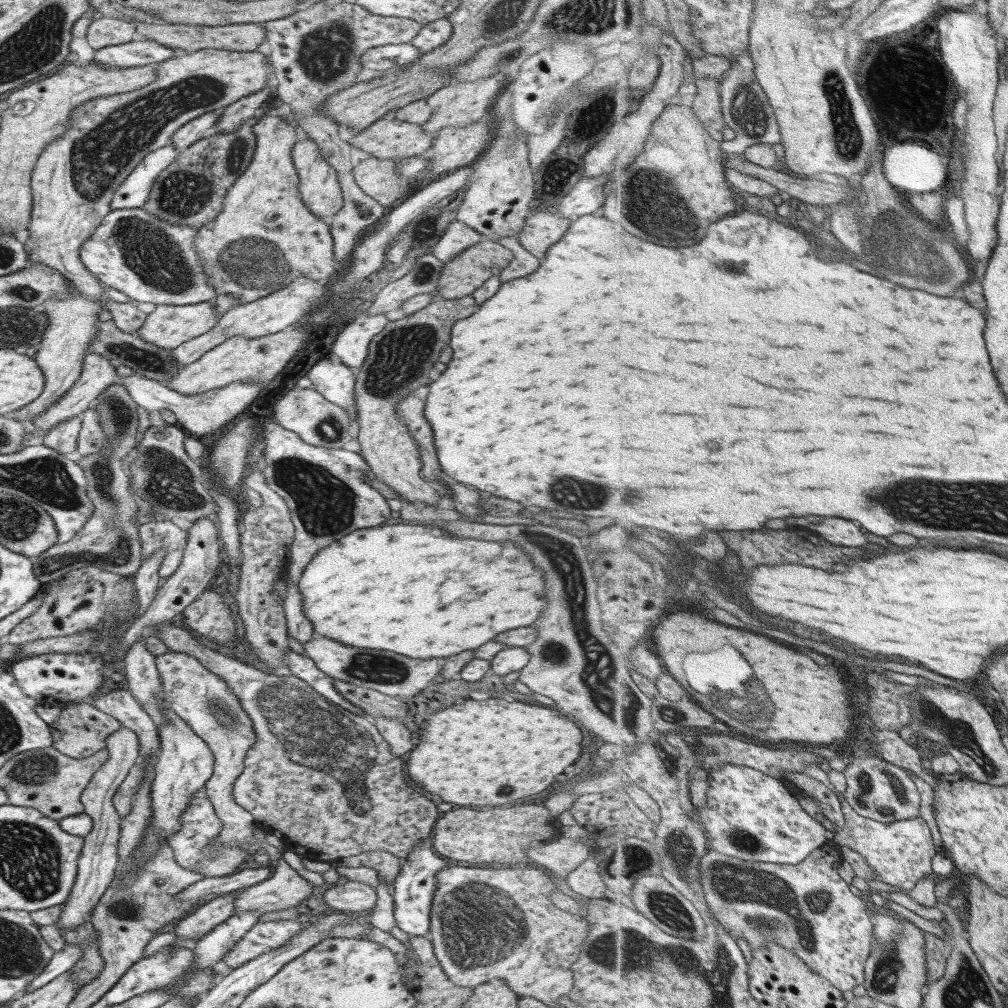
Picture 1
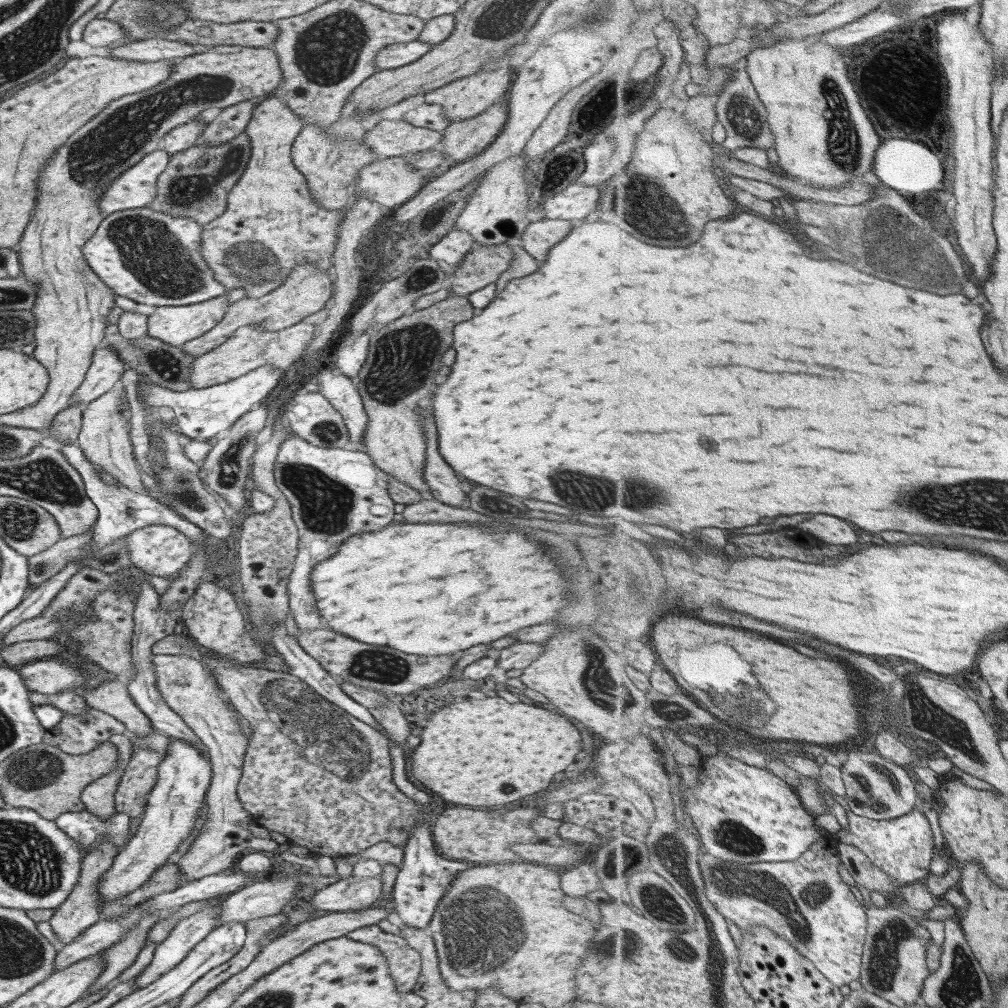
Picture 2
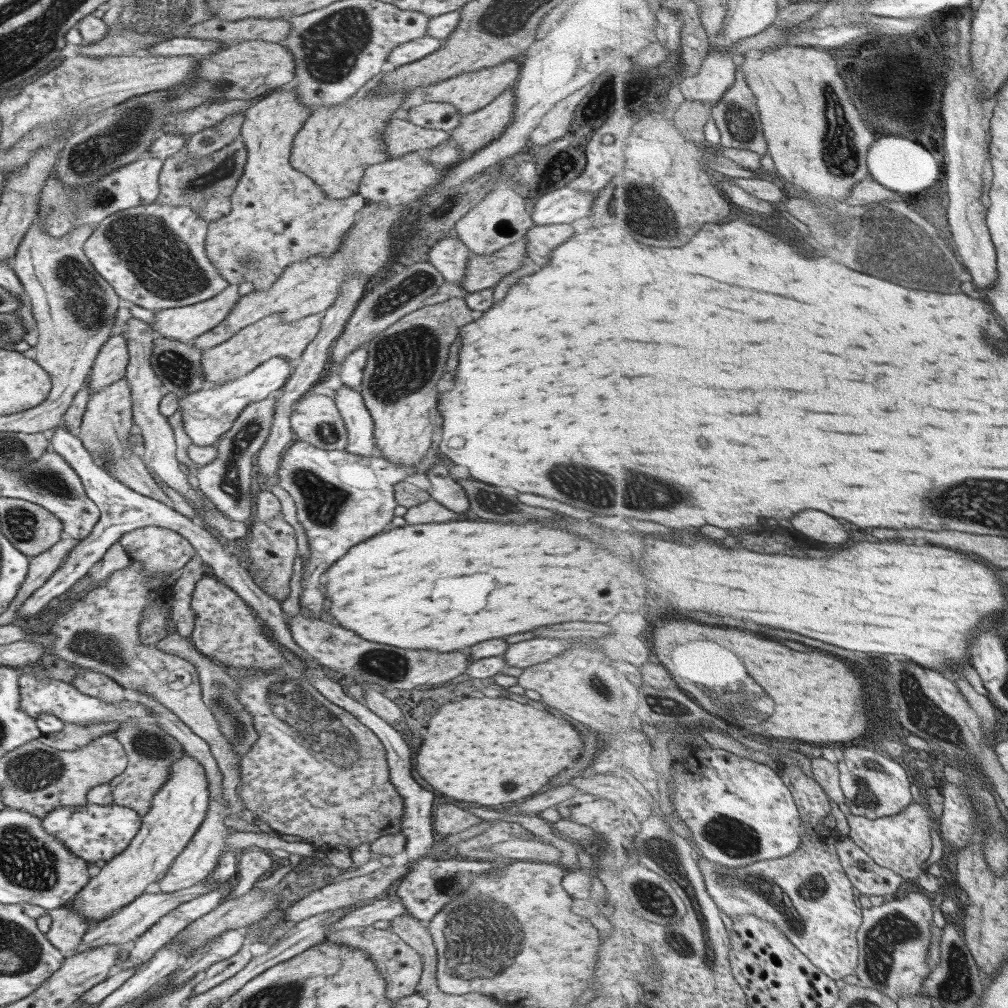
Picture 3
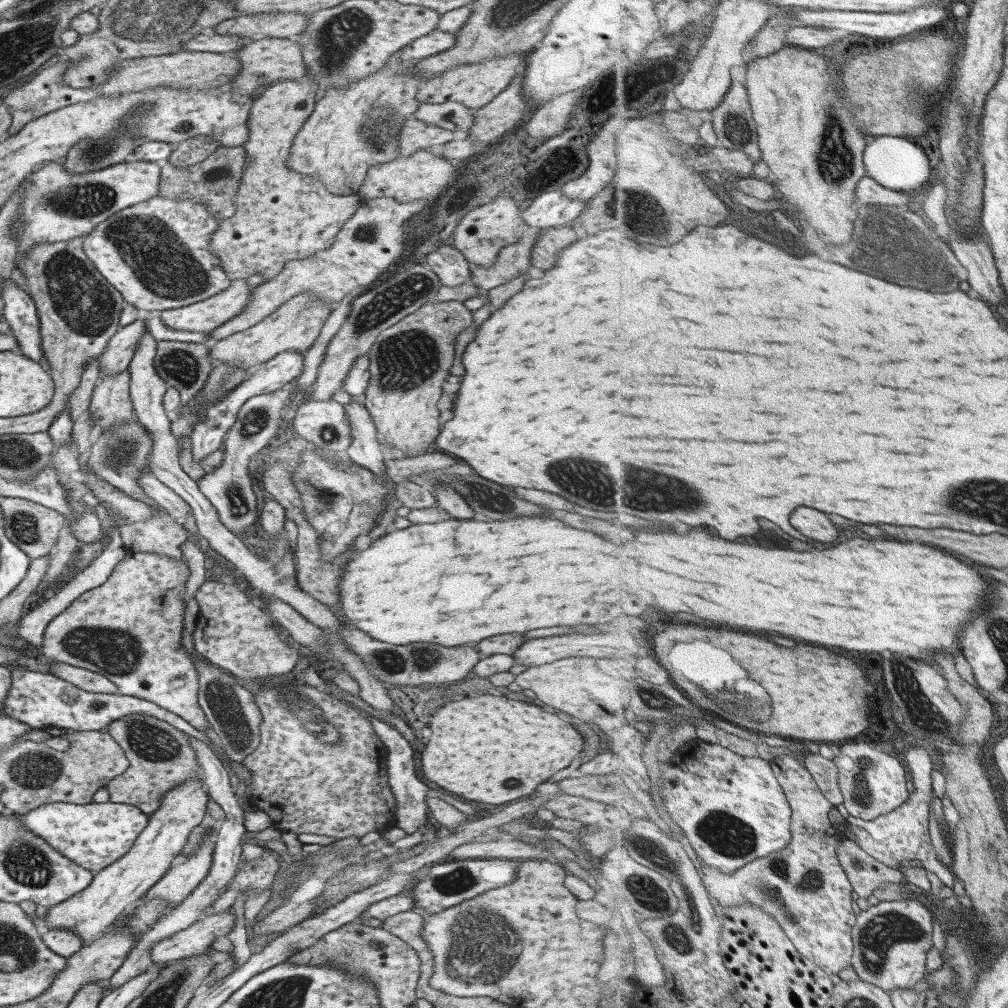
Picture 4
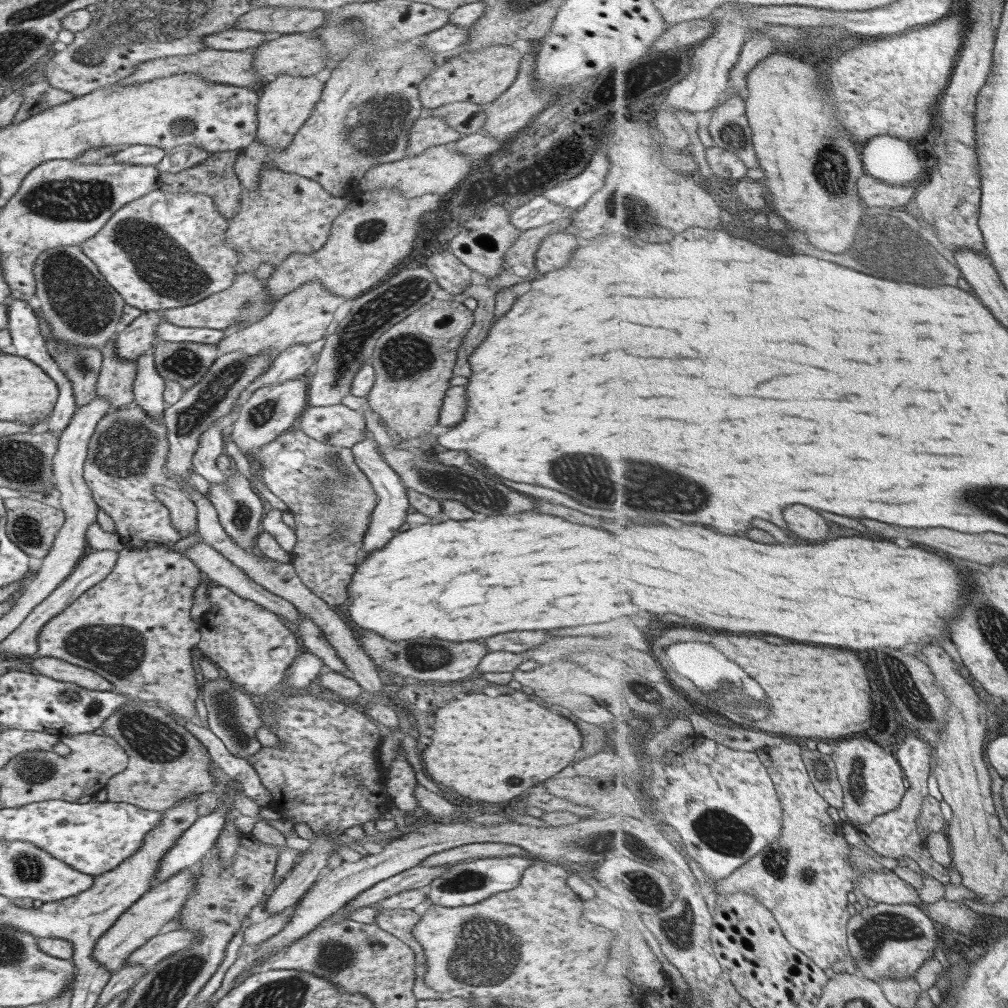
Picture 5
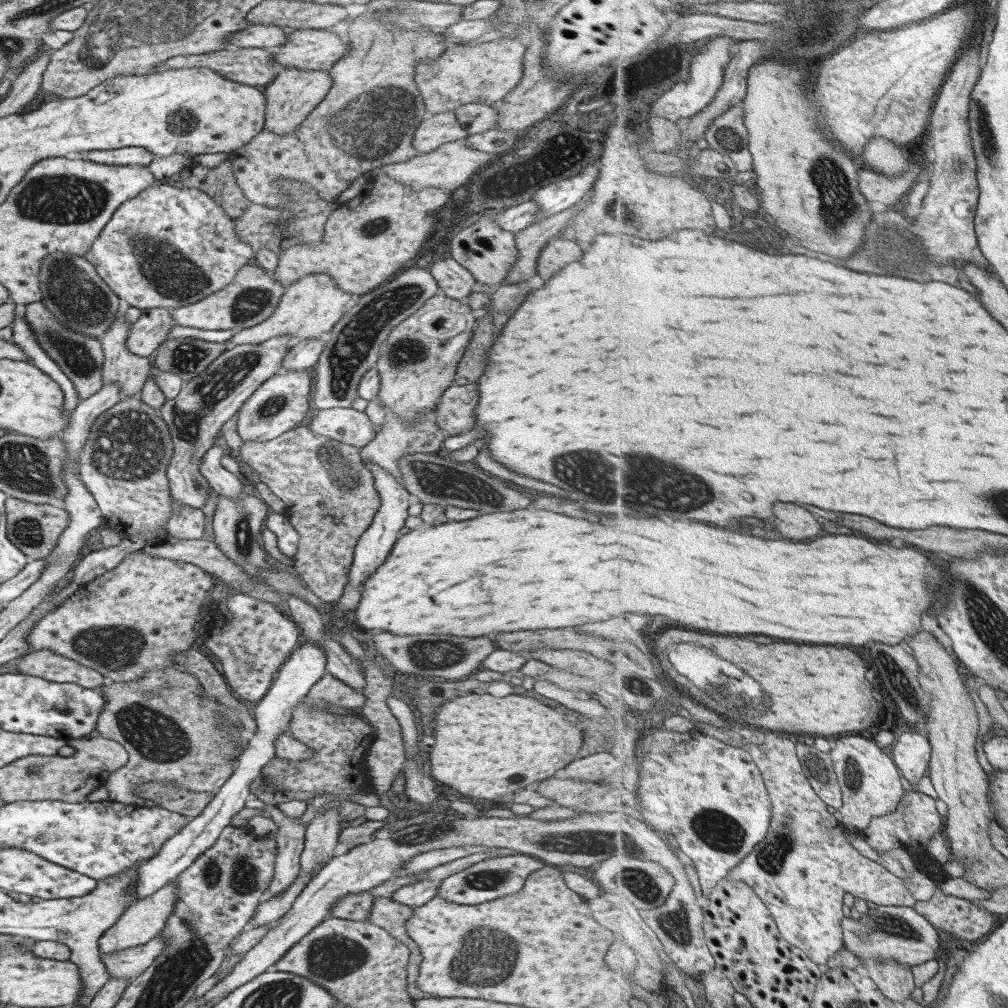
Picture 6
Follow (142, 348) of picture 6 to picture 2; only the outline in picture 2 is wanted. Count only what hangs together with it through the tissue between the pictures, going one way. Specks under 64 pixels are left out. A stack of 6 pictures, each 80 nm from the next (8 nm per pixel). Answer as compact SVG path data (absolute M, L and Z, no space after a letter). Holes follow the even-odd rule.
M99 346L91 353L91 362L85 371L83 382L71 395L70 404L76 402L86 405L98 396L105 395L117 386L125 369L124 362L110 346Z

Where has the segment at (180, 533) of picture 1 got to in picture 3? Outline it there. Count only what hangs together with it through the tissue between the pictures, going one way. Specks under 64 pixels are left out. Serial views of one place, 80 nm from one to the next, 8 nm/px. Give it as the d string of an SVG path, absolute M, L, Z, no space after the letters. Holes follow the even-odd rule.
M147 526L131 530L117 540L132 562L138 562L147 572L179 573L187 561L195 556L194 548L186 538L173 529Z

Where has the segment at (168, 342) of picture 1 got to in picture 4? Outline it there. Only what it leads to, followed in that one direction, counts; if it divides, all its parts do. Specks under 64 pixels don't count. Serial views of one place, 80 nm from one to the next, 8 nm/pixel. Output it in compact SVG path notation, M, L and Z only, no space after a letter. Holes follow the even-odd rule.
M233 279L227 289L209 298L185 307L163 310L157 316L163 325L173 330L209 332L241 314L252 290L247 287L245 280Z

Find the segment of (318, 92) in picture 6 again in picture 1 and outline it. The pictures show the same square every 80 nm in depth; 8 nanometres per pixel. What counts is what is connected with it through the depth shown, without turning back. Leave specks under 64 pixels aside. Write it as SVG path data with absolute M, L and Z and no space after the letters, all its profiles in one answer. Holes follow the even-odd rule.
M270 108L265 109L265 113L261 115L260 119L252 126L253 134L256 138L256 145L252 154L251 162L246 166L246 169L233 181L233 184L226 190L221 210L212 218L209 222L206 222L203 226L200 226L195 233L195 255L201 263L203 272L207 274L207 280L210 280L211 287L220 292L226 292L232 294L235 298L238 298L240 304L248 303L258 298L265 297L269 293L279 290L291 283L291 280L295 279L295 276L307 277L313 281L329 281L336 274L337 264L332 254L332 236L330 235L328 226L328 220L317 218L310 210L307 210L302 199L299 198L297 183L298 176L295 172L290 152L292 146L296 142L295 139L295 126L282 120L278 115L267 113L271 112Z

